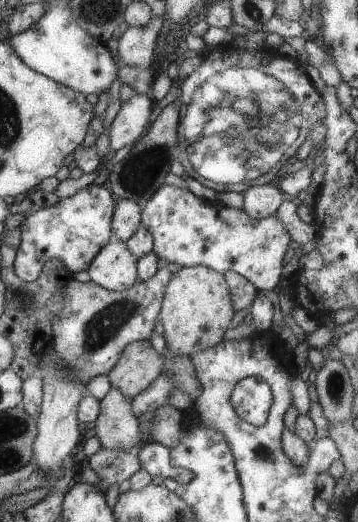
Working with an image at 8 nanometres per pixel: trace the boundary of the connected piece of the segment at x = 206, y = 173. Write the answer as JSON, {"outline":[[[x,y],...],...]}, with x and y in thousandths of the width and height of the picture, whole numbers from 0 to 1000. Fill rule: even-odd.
{"outline":[[[648,84],[581,90],[564,105],[561,126],[545,132],[520,151],[511,153],[506,178],[494,190],[503,232],[497,239],[500,262],[506,264],[497,284],[497,307],[514,320],[528,339],[547,343],[561,354],[592,360],[603,368],[659,368],[679,372],[698,358],[732,358],[732,354],[763,352],[782,337],[788,318],[816,303],[835,287],[835,282],[855,270],[869,268],[880,278],[899,276],[913,255],[902,230],[911,226],[913,209],[894,186],[894,176],[880,170],[863,146],[849,138],[846,123],[835,113],[816,113],[782,102],[771,88],[746,86],[726,96],[665,94]],[[743,111],[749,125],[732,125],[729,113]]]}

